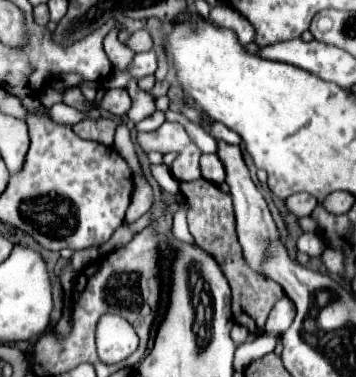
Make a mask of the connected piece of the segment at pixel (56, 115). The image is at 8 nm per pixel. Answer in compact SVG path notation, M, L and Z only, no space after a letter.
M60 102L60 104L54 104L54 106L50 106L50 108L46 108L48 110L48 118L52 120L52 122L56 122L56 124L70 124L70 126L74 126L76 122L80 122L82 118L96 118L96 116L100 116L100 112L94 108L92 112L80 112L80 110L76 110L76 108L72 108L72 106L68 106L68 104L64 104L64 102Z

